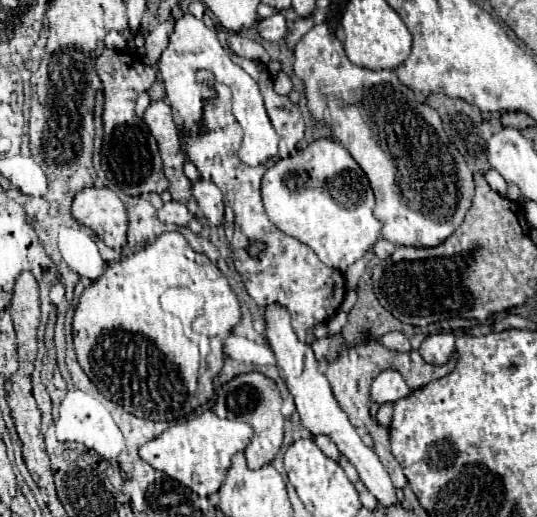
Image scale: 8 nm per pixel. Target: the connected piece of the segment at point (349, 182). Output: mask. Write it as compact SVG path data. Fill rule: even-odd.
M315 140L307 148L299 150L291 158L275 162L261 182L263 204L271 222L285 234L297 238L299 242L307 244L321 262L327 266L345 272L353 262L357 262L381 236L381 222L373 216L373 190L365 172L353 160L353 156L335 140Z

